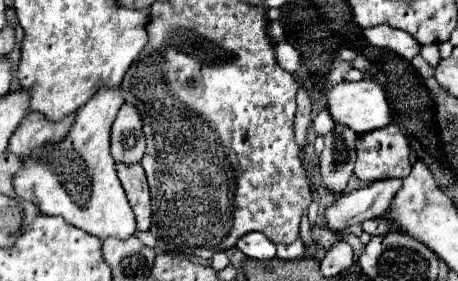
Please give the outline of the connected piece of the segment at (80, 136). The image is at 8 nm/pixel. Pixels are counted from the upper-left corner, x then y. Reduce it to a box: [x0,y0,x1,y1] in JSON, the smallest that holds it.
[16,89,136,239]

